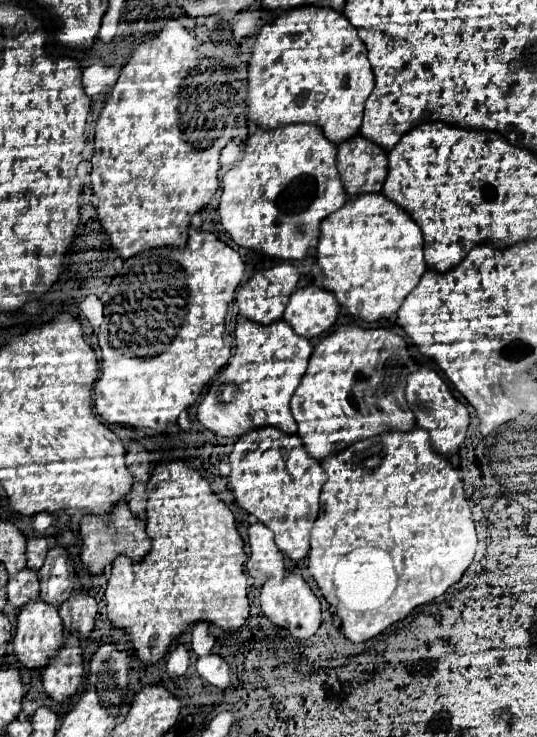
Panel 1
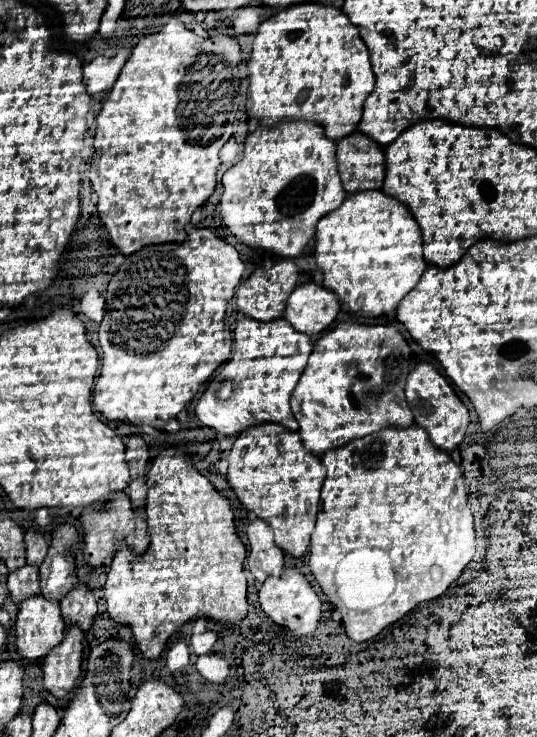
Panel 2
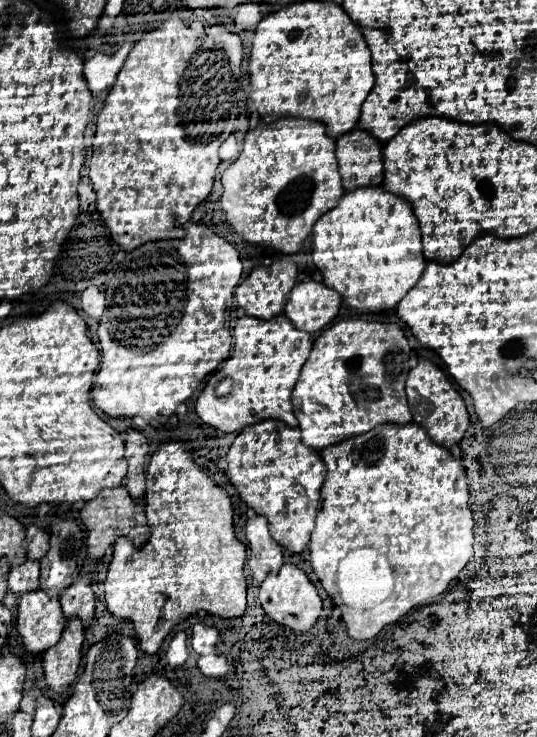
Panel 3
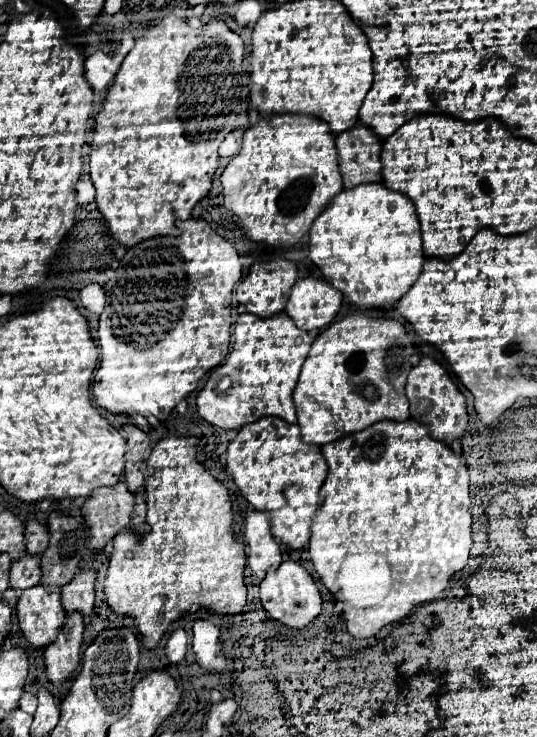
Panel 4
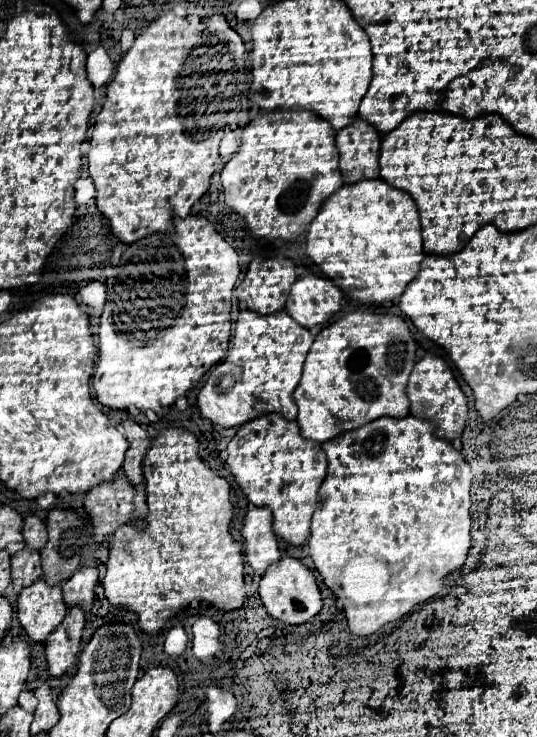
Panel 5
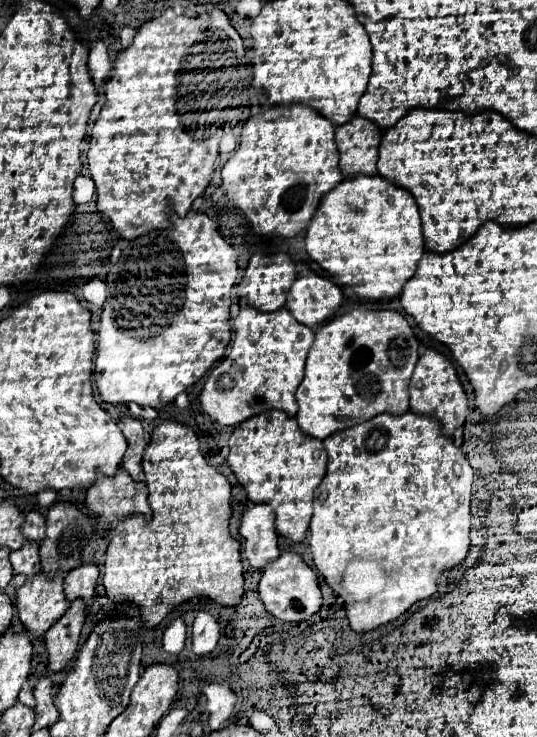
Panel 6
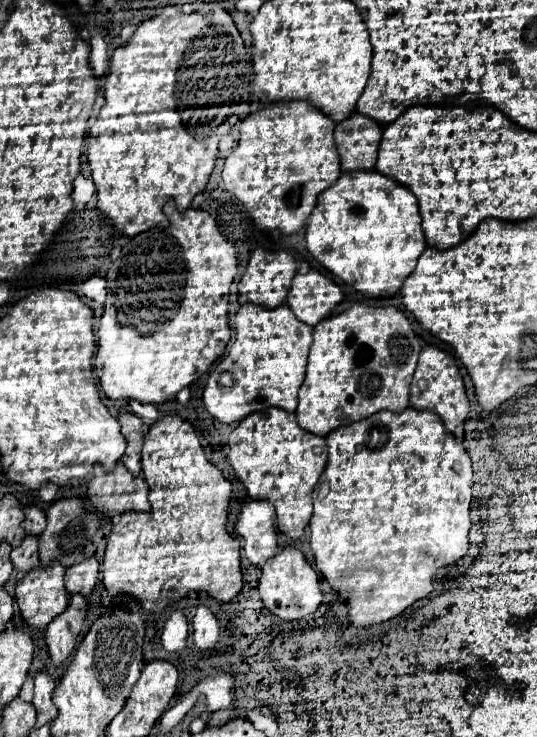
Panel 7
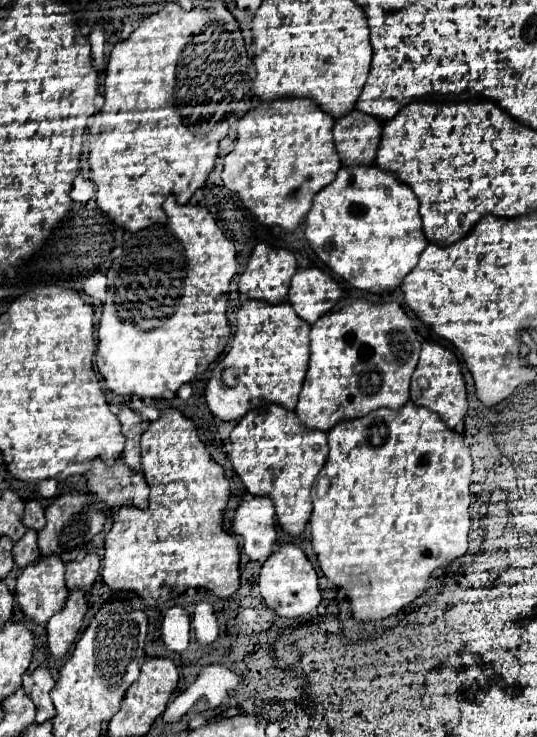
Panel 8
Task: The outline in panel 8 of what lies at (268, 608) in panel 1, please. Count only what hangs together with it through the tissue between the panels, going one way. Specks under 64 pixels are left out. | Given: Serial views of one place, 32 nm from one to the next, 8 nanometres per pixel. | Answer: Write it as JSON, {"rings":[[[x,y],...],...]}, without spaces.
{"rings":[[[284,542],[278,552],[274,552],[260,570],[258,578],[260,596],[282,618],[300,618],[310,614],[320,604],[320,590],[318,590],[318,574],[308,560],[308,556],[292,542]]]}

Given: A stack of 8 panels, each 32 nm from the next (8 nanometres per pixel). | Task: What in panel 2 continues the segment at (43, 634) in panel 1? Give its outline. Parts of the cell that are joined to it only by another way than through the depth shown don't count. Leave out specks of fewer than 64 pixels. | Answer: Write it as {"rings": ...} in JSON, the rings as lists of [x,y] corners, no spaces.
{"rings":[[[36,594],[24,598],[18,610],[16,648],[20,650],[20,656],[30,662],[42,660],[56,644],[60,644],[66,630],[60,604]]]}

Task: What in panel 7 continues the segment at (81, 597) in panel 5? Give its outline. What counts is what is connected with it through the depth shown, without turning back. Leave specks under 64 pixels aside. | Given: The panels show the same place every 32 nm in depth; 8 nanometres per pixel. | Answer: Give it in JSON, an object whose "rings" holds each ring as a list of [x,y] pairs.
{"rings":[[[92,556],[92,558],[86,558],[78,564],[72,564],[66,568],[66,590],[68,594],[84,594],[84,596],[90,596],[92,588],[96,586],[96,580],[98,580],[98,560]]]}

